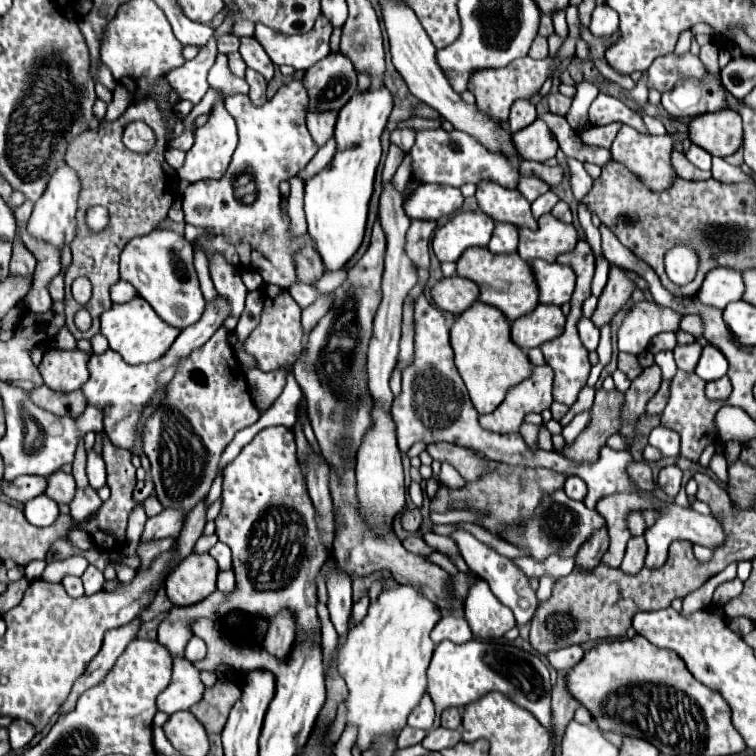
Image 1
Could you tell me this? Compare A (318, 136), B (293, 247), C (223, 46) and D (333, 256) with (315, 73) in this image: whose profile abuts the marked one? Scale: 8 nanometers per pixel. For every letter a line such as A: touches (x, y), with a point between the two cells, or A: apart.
A: touches (322, 112)
B: touches (307, 96)
C: apart
D: touches (347, 101)

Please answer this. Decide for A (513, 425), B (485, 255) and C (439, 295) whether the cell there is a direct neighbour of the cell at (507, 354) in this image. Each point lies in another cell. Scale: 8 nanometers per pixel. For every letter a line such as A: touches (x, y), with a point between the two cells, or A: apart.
A: touches (509, 391)
B: touches (498, 309)
C: touches (468, 308)

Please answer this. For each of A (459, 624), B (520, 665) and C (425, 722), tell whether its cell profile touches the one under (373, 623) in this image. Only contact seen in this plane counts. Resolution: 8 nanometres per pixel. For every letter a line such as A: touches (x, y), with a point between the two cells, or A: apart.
A: touches (432, 630)
B: touches (428, 668)
C: touches (414, 708)

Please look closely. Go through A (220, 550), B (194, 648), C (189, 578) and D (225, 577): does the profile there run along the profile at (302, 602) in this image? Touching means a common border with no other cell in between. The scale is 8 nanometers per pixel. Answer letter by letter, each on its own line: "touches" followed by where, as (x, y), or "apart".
A: touches (230, 551)
B: touches (186, 645)
C: touches (194, 603)
D: touches (235, 583)

